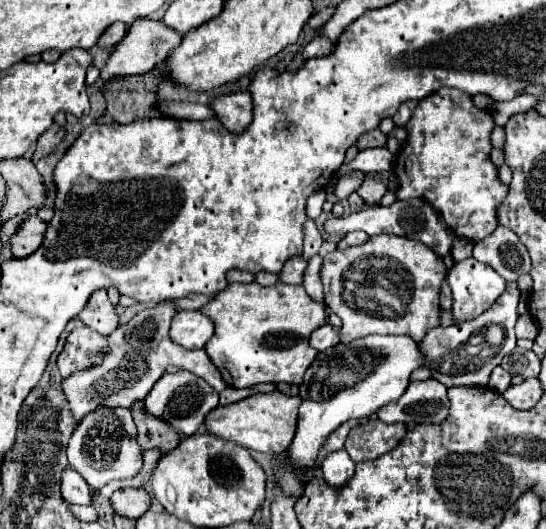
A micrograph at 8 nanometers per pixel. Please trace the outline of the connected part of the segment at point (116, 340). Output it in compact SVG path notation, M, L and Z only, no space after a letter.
M164 301L162 305L140 311L134 319L124 323L108 337L110 357L106 357L102 365L94 365L62 381L62 389L70 401L70 409L76 421L80 421L86 413L90 413L90 409L96 409L98 405L130 407L134 401L144 399L168 367L190 371L208 381L216 391L226 389L226 383L222 381L218 369L204 351L188 351L170 339L170 321L176 313L178 307L174 301Z

